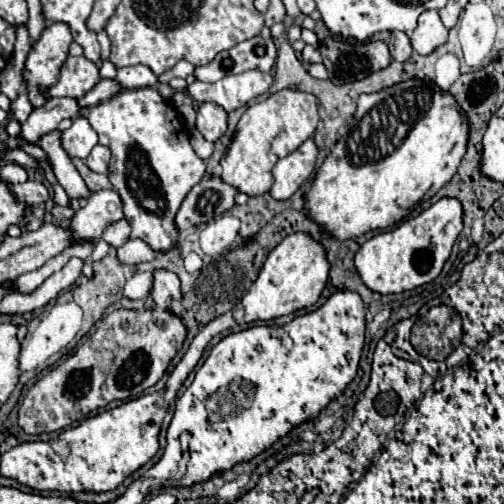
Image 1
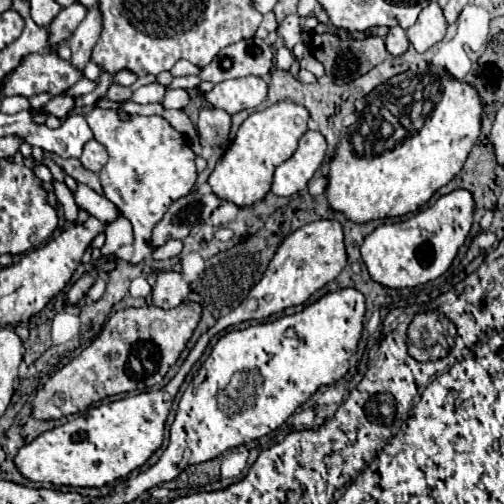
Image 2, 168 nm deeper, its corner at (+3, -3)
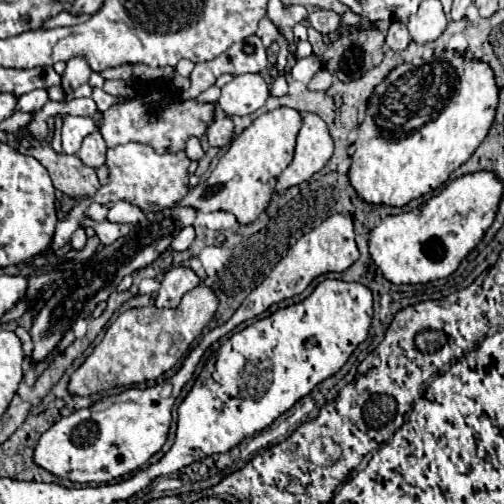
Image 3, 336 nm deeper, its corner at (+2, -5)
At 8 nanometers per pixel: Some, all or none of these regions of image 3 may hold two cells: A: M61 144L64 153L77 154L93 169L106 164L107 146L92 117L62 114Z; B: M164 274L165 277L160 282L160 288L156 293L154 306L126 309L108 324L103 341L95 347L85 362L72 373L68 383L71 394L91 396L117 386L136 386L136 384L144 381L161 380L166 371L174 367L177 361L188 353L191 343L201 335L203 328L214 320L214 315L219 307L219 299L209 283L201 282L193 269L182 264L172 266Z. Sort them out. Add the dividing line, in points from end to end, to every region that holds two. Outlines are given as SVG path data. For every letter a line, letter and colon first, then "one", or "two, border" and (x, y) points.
A: two, border (97, 130), (92, 130), (82, 140), (76, 153)
B: two, border (201, 282), (191, 288), (176, 306), (154, 306)

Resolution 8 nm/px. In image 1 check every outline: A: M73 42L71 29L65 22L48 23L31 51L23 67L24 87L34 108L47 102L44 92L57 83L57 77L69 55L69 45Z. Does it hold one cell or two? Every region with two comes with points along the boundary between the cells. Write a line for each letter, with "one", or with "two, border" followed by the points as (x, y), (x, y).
A: one

